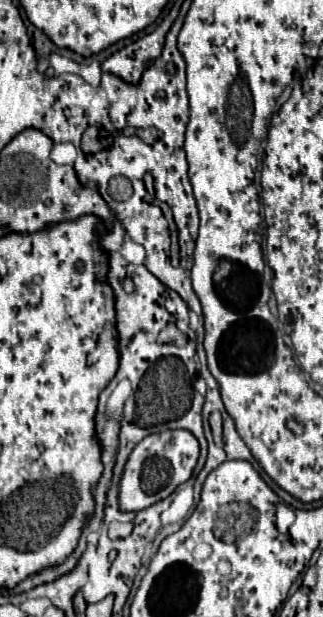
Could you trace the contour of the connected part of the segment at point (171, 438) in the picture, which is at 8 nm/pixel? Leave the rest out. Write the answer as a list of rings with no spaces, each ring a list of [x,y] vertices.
[[[165,430],[159,434],[149,434],[141,440],[129,456],[125,474],[121,480],[119,506],[121,510],[143,510],[163,498],[167,498],[179,484],[187,482],[199,458],[199,442],[191,432],[185,430]]]

